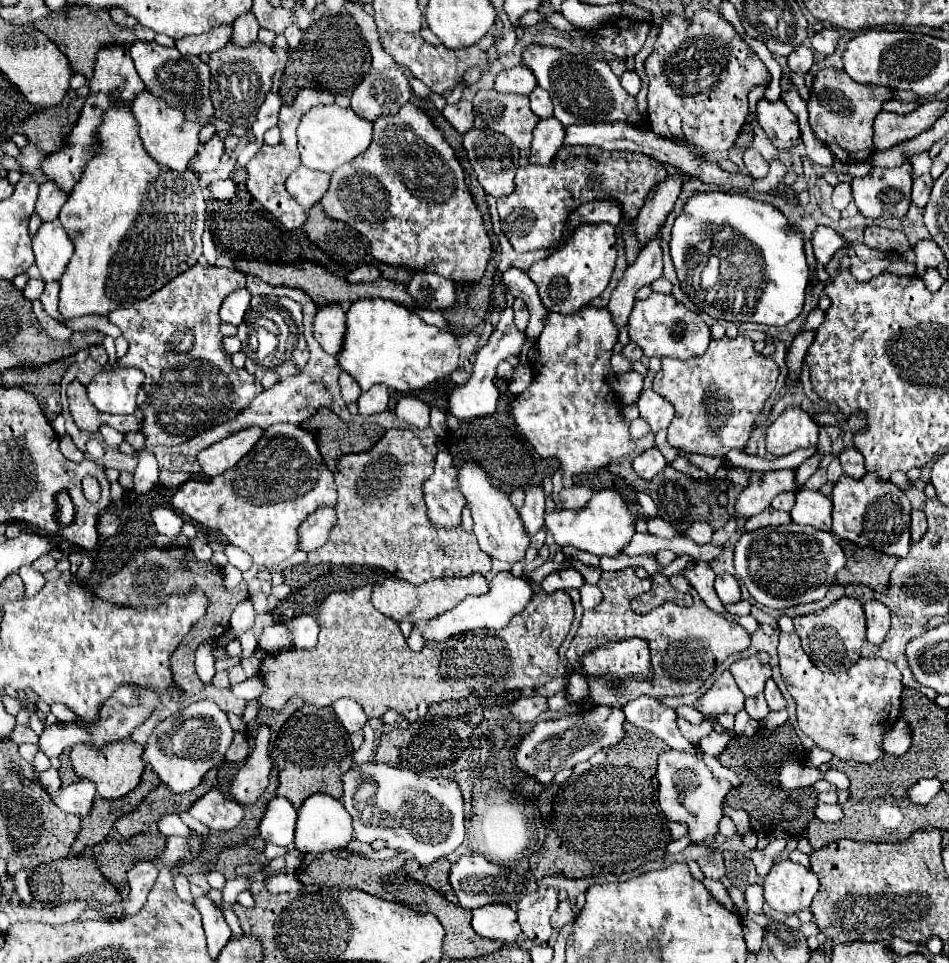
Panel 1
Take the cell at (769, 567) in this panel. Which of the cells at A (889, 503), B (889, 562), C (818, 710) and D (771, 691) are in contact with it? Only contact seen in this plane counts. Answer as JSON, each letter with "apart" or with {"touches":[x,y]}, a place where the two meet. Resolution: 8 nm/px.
{"A":{"touches":[835,536]},"B":{"touches":[845,559]},"C":"apart","D":"apart"}

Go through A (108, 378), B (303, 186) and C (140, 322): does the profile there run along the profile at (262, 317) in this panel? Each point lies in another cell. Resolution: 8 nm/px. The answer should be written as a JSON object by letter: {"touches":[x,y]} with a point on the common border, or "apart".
{"A":"apart","B":"apart","C":{"touches":[254,377]}}

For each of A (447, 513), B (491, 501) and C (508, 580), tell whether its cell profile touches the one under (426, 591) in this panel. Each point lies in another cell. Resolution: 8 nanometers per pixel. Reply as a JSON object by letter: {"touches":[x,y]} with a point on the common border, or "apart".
{"A":"apart","B":{"touches":[496,559]},"C":{"touches":[468,596]}}

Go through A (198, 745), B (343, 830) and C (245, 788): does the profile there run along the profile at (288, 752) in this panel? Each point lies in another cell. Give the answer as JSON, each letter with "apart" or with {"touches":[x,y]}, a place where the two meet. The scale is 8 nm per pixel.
{"A":"apart","B":{"touches":[319,792]},"C":{"touches":[271,756]}}

